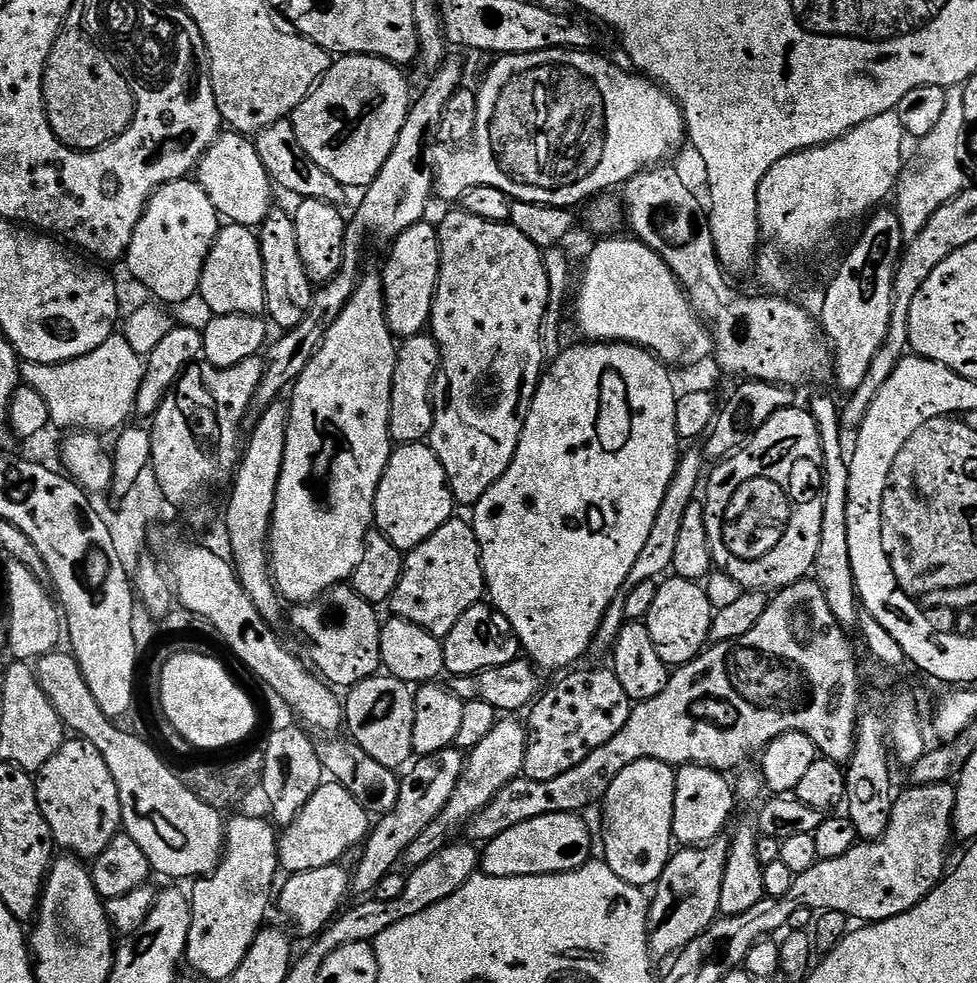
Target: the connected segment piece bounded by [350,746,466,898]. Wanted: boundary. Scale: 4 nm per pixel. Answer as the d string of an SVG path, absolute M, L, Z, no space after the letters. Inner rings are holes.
M455 746L443 748L429 756L419 757L400 776L396 808L379 817L371 825L362 848L364 853L356 864L356 873L351 873L350 892L353 897L364 898L375 893L378 882L393 875L395 868L392 867L405 859L405 852L410 845L436 822L438 814L442 814L442 810L448 805L448 799L454 794L454 786L458 786L460 775L464 773L465 759L465 753L461 749Z

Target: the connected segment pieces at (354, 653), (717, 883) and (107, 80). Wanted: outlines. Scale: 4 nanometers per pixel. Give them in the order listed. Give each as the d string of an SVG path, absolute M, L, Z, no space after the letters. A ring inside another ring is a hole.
M342 583L327 588L311 602L293 608L296 609L289 614L288 624L292 627L293 638L300 643L299 651L329 685L337 684L343 690L348 690L352 685L381 671L382 620L376 617L372 609L375 608L373 601L363 600L351 586Z
M717 838L711 844L684 846L673 851L666 870L662 870L654 885L648 906L648 947L653 957L675 957L681 948L716 923L721 915L722 878L728 861L728 846L727 839Z
M61 32L48 55L48 64L44 67L45 85L56 84L56 96L47 97L44 112L48 116L50 126L61 144L74 148L77 152L88 152L92 144L100 144L100 140L108 140L108 136L116 136L124 124L128 124L128 116L132 116L132 96L128 96L128 88L124 88L124 80L104 64L104 56L96 56L96 48L88 44L86 36L80 32Z

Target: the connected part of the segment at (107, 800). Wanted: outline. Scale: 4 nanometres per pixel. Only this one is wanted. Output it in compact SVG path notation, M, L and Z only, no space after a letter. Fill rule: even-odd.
M65 739L63 746L35 777L40 813L52 831L53 841L76 858L95 858L122 832L118 786L106 766L106 758L88 740Z

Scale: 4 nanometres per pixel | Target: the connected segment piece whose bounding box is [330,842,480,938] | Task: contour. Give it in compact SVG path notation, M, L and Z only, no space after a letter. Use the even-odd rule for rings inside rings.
M449 842L435 856L431 856L429 860L423 861L411 869L412 877L410 875L407 877L404 892L398 894L398 898L386 901L368 898L363 902L356 902L353 908L345 907L337 915L330 932L332 931L336 936L344 936L340 938L375 937L400 920L410 918L414 914L422 914L422 910L450 898L450 894L458 894L458 890L462 890L462 886L466 886L468 879L477 875L479 867L480 852L478 848L472 844Z

